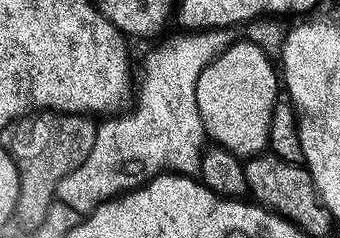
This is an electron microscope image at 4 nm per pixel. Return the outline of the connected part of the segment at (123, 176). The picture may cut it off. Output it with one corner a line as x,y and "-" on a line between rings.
223,29
188,32
185,38
176,38
169,46
160,46
153,52
152,67
134,90
136,107
125,109
119,116
105,117
97,125
94,148
58,184
59,202
87,216
103,202
137,190
149,178
165,172
192,172
199,167
206,135
196,103
196,81
224,51
224,35

